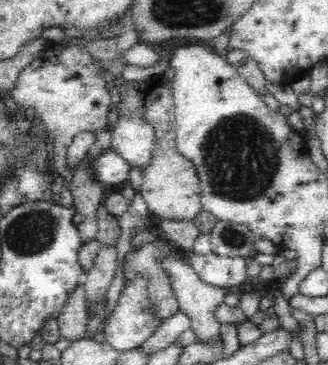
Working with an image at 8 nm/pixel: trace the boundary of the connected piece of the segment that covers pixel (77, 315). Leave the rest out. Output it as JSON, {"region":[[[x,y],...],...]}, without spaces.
{"region":[[[83,285],[75,286],[63,304],[62,310],[64,312],[57,318],[61,337],[70,340],[70,342],[84,339],[90,315],[85,299]]]}

